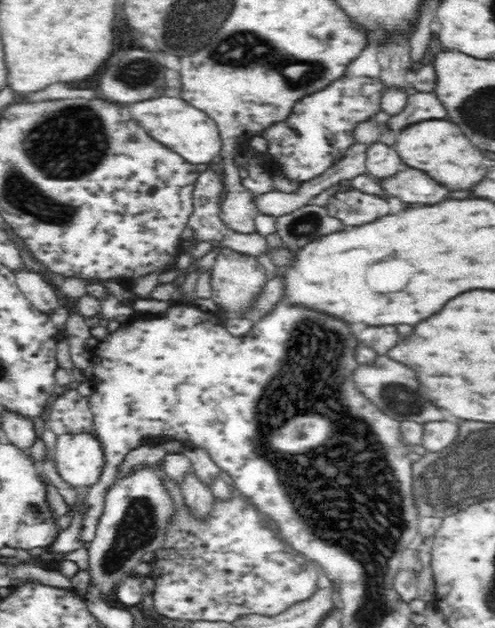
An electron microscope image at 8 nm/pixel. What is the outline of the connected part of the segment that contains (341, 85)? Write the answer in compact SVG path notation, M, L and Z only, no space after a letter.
M340 77L322 93L314 93L302 99L300 105L296 105L292 117L262 133L269 142L268 155L275 159L286 176L297 182L324 173L354 145L352 131L356 125L373 118L380 111L384 91L384 84L379 79Z

